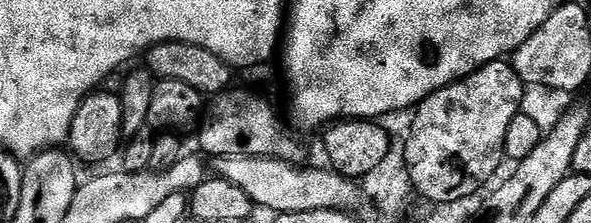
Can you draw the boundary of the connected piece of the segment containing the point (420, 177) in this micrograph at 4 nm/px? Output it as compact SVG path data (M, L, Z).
M499 60L481 66L459 82L454 82L442 90L428 96L416 107L416 120L412 123L412 136L407 144L408 175L413 189L422 193L433 204L443 204L461 200L469 196L484 184L484 180L499 167L503 155L504 138L514 117L523 109L522 97L528 94L527 87L522 85L520 76L509 61Z

